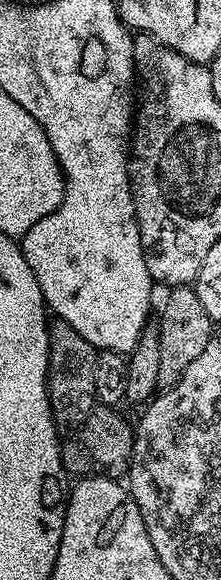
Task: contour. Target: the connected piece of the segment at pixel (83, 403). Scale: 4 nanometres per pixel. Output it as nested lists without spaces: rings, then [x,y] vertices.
[[[54,320],[49,323],[50,335],[48,336],[48,372],[46,373],[46,387],[48,388],[48,396],[50,397],[50,411],[54,417],[54,427],[58,433],[58,445],[62,448],[62,467],[65,468],[67,475],[70,476],[90,476],[97,471],[99,475],[115,480],[121,479],[123,475],[129,471],[130,457],[134,451],[134,426],[126,423],[117,413],[119,412],[113,406],[106,406],[96,396],[96,356],[98,350],[92,344],[88,344],[88,340],[84,340],[84,336],[80,336],[80,332],[76,332],[76,328],[72,328],[66,322]]]

